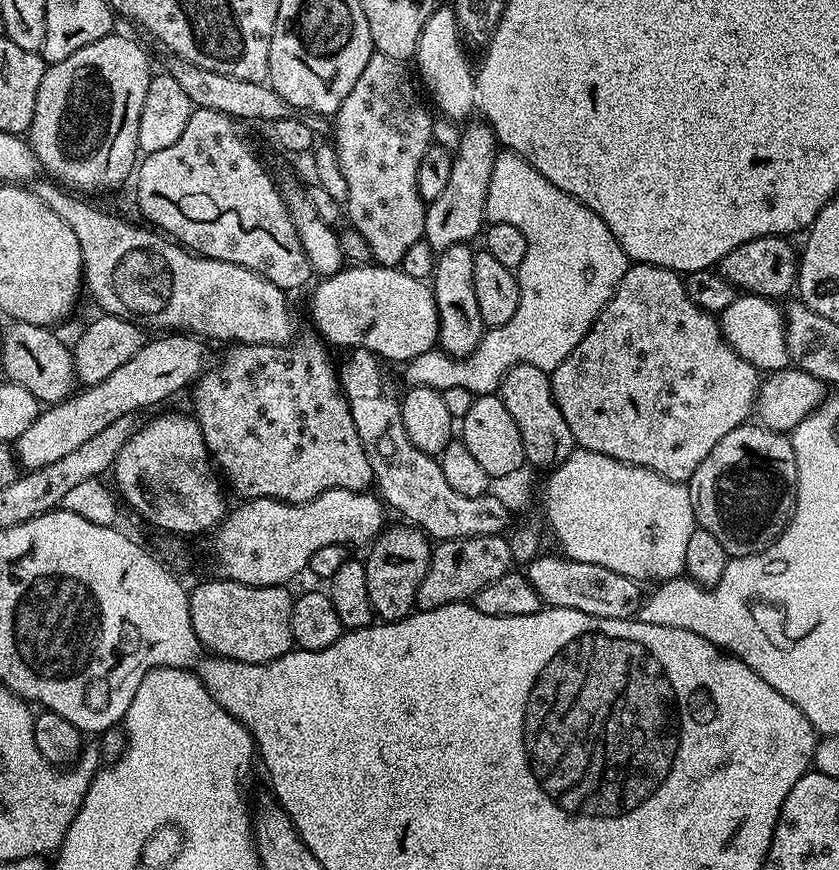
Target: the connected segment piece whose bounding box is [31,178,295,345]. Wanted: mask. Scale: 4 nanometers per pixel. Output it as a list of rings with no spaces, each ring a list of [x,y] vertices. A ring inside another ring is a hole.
[[[37,179],[31,185],[31,190],[70,226],[78,238],[84,264],[83,281],[105,315],[124,317],[148,328],[160,328],[156,330],[185,332],[196,336],[209,334],[212,338],[232,340],[228,342],[268,345],[292,342],[295,333],[290,322],[285,289],[274,286],[269,279],[256,271],[247,270],[237,263],[222,262],[221,259],[195,254],[149,227],[146,229],[136,226],[78,200],[55,181]]]

